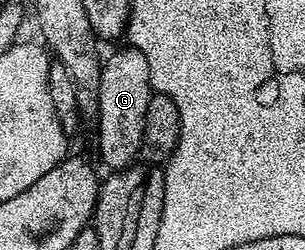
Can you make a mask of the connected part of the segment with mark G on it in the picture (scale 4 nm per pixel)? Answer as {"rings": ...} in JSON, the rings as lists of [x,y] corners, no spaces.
{"rings":[[[132,46],[113,53],[104,59],[101,87],[98,88],[99,154],[110,171],[118,172],[132,165],[142,149],[145,113],[152,96],[149,80],[149,62],[145,54]]]}

